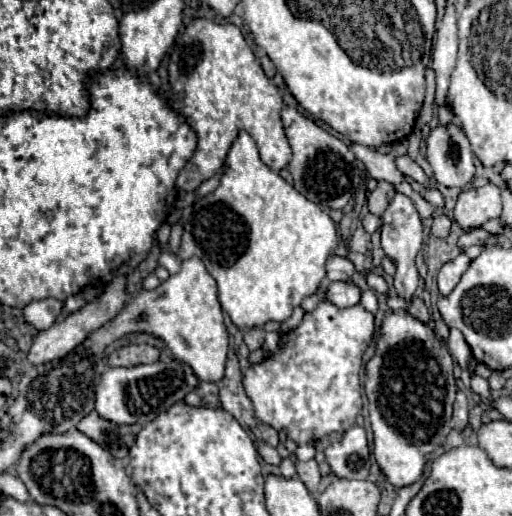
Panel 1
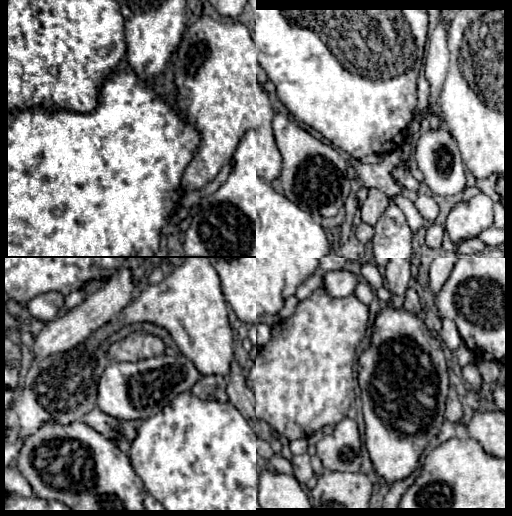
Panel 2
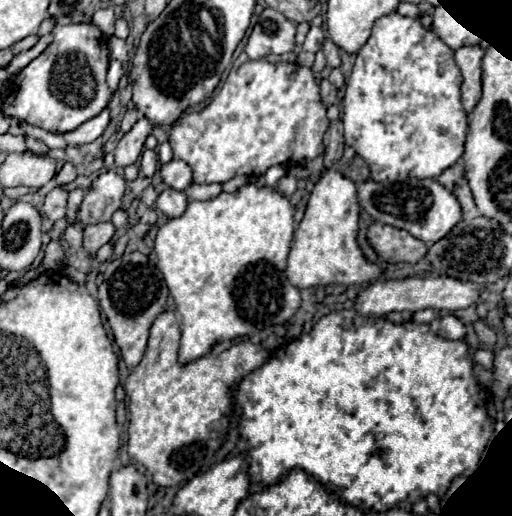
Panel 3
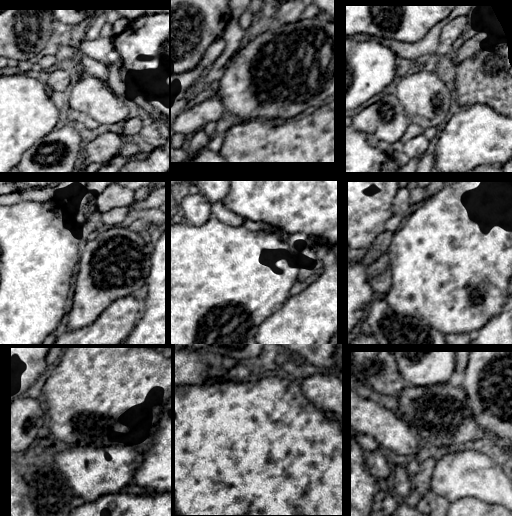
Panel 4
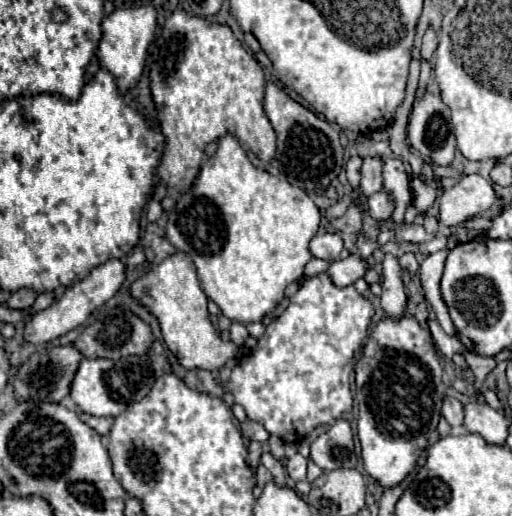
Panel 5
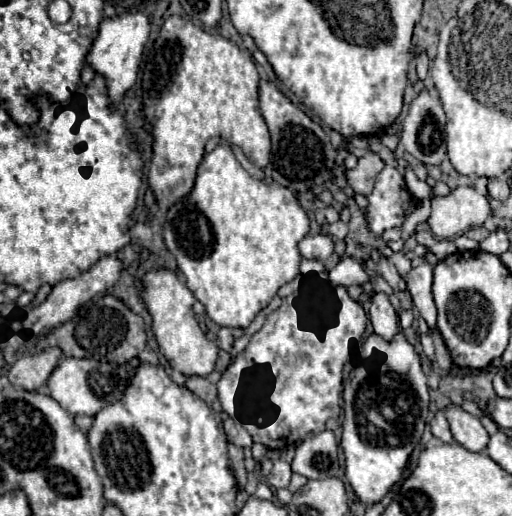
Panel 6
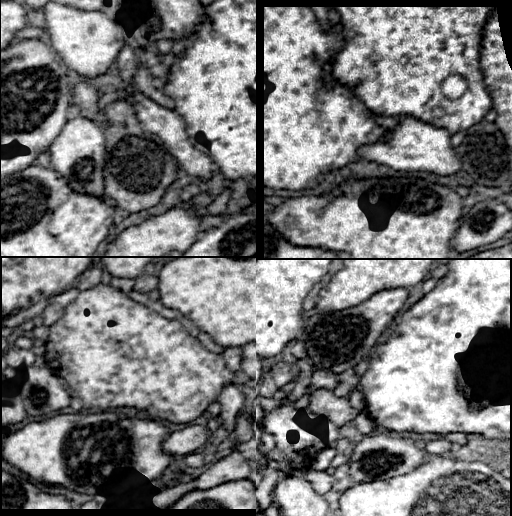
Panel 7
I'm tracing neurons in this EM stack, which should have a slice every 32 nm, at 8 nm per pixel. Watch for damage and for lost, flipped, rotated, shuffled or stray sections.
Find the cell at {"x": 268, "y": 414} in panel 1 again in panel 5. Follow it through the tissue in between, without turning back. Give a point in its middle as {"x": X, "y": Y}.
{"x": 298, "y": 377}

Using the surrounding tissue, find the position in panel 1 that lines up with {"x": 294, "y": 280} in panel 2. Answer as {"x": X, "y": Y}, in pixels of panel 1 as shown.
{"x": 302, "y": 289}

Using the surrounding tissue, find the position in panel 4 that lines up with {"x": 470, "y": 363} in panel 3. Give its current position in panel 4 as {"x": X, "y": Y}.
{"x": 374, "y": 504}

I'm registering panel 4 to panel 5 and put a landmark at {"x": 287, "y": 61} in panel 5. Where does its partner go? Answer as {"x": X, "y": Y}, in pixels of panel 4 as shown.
{"x": 39, "y": 321}

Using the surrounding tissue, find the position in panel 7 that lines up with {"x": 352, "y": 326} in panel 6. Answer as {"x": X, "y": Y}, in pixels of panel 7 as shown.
{"x": 178, "y": 408}

